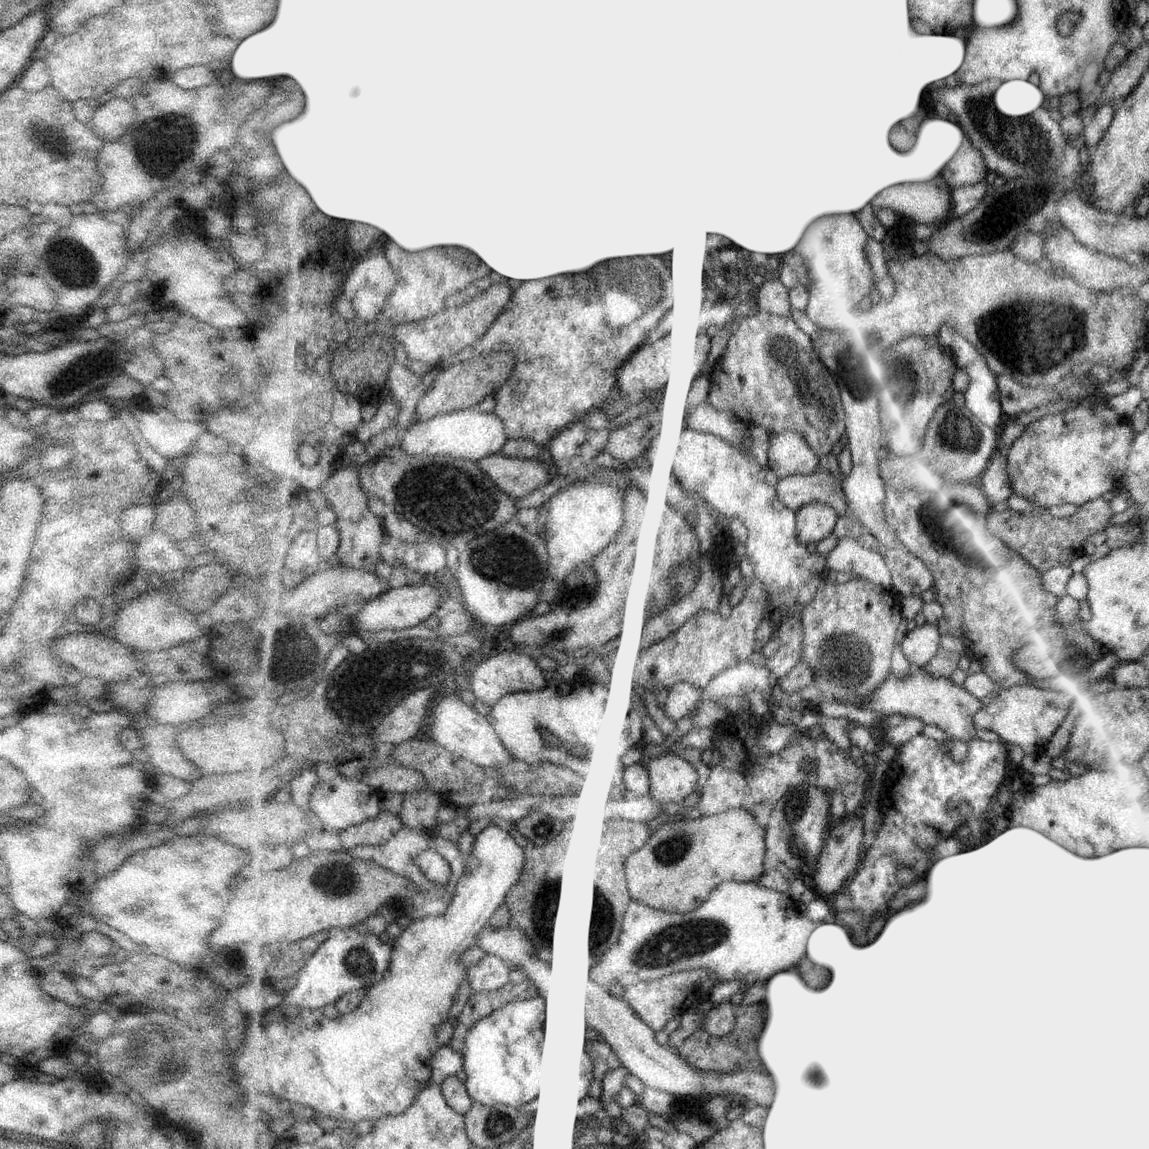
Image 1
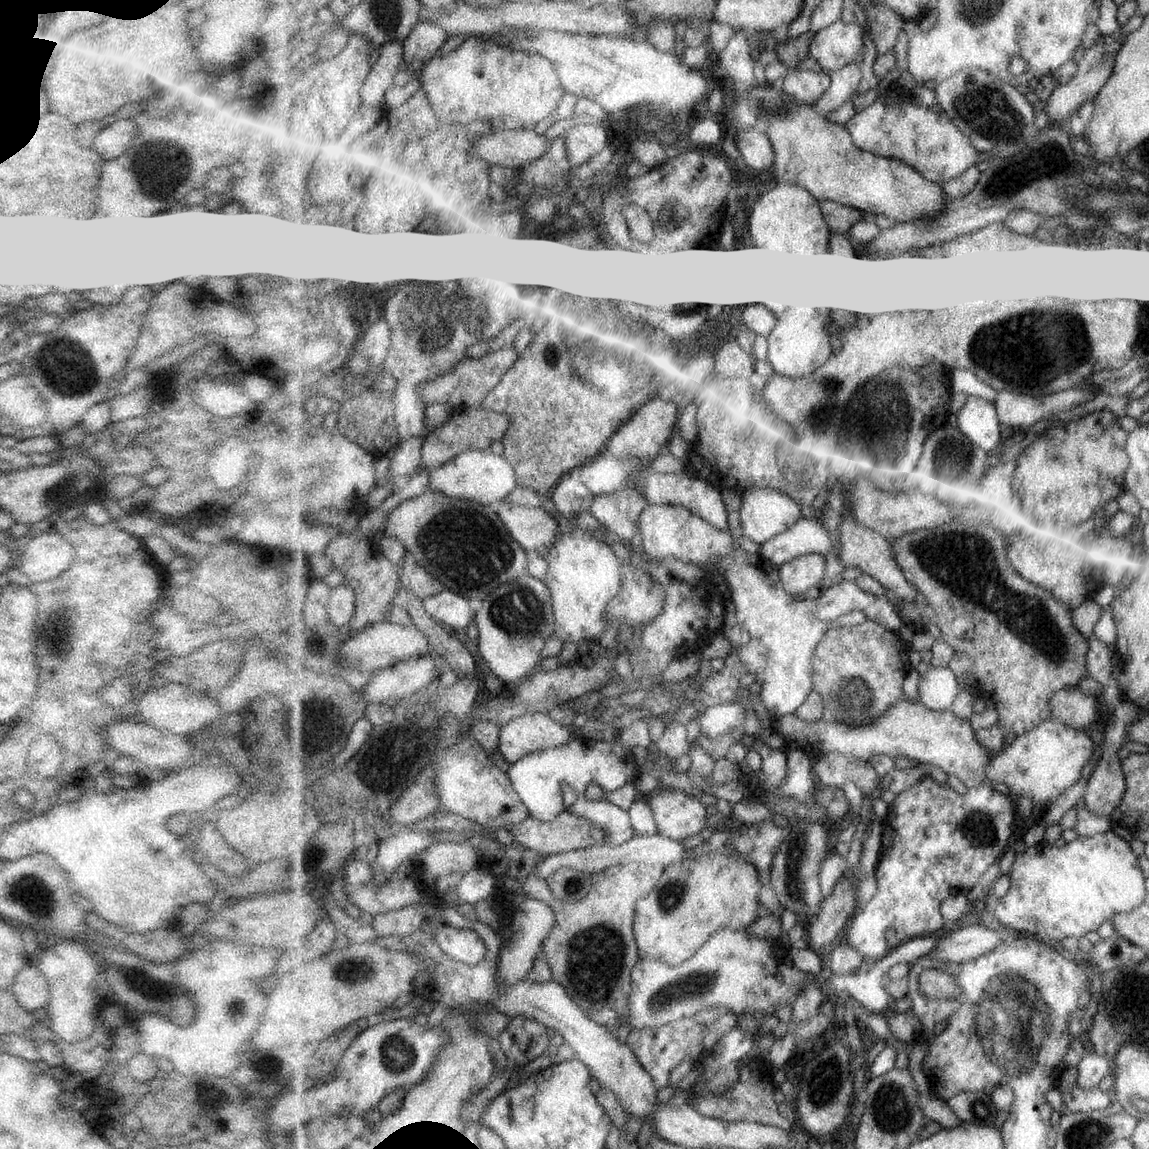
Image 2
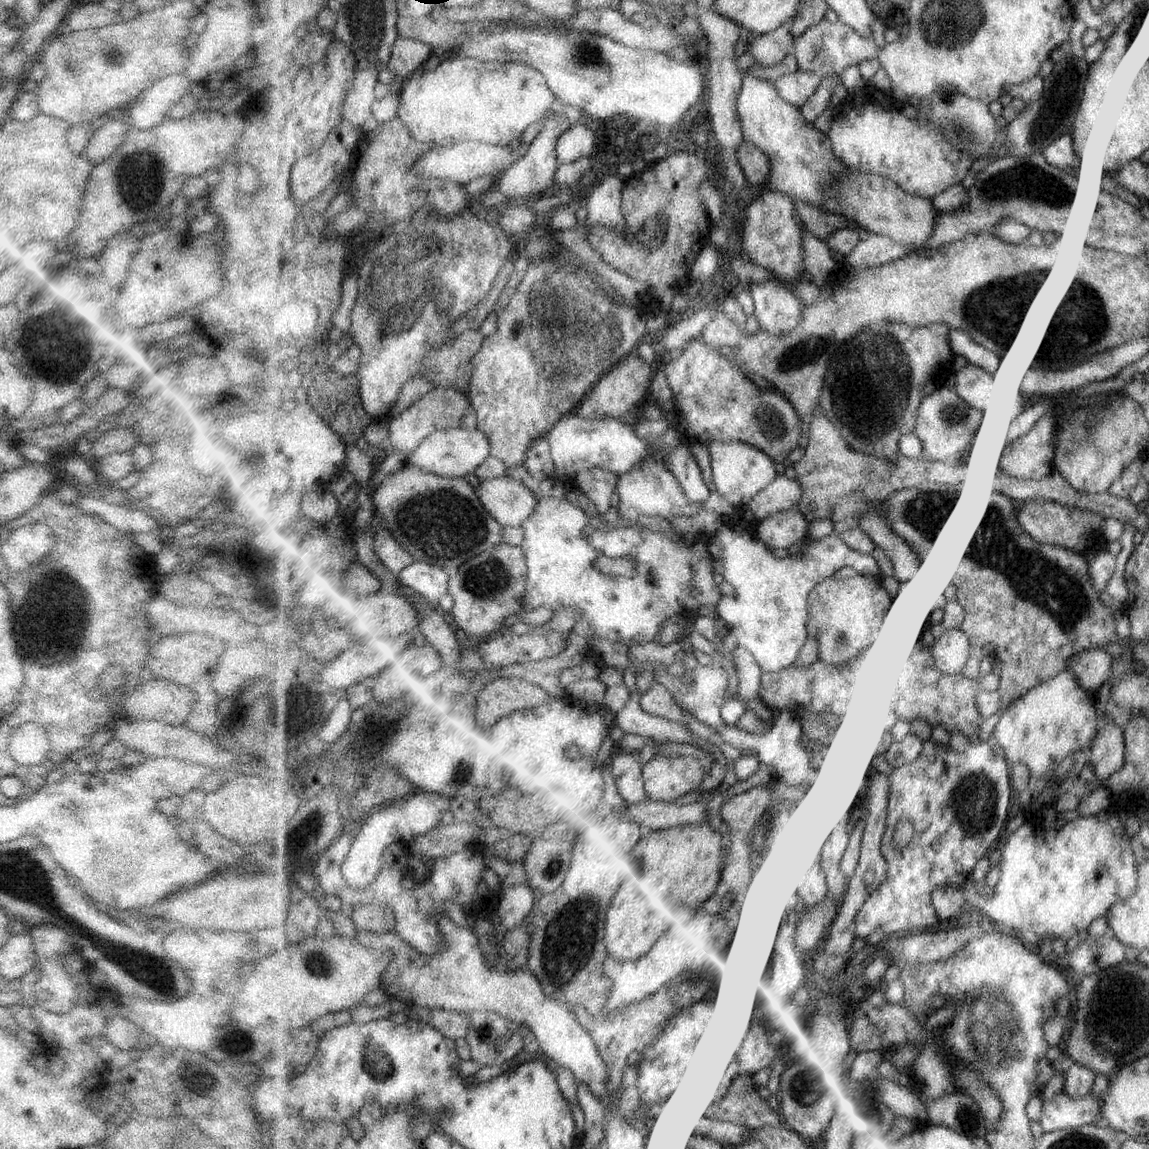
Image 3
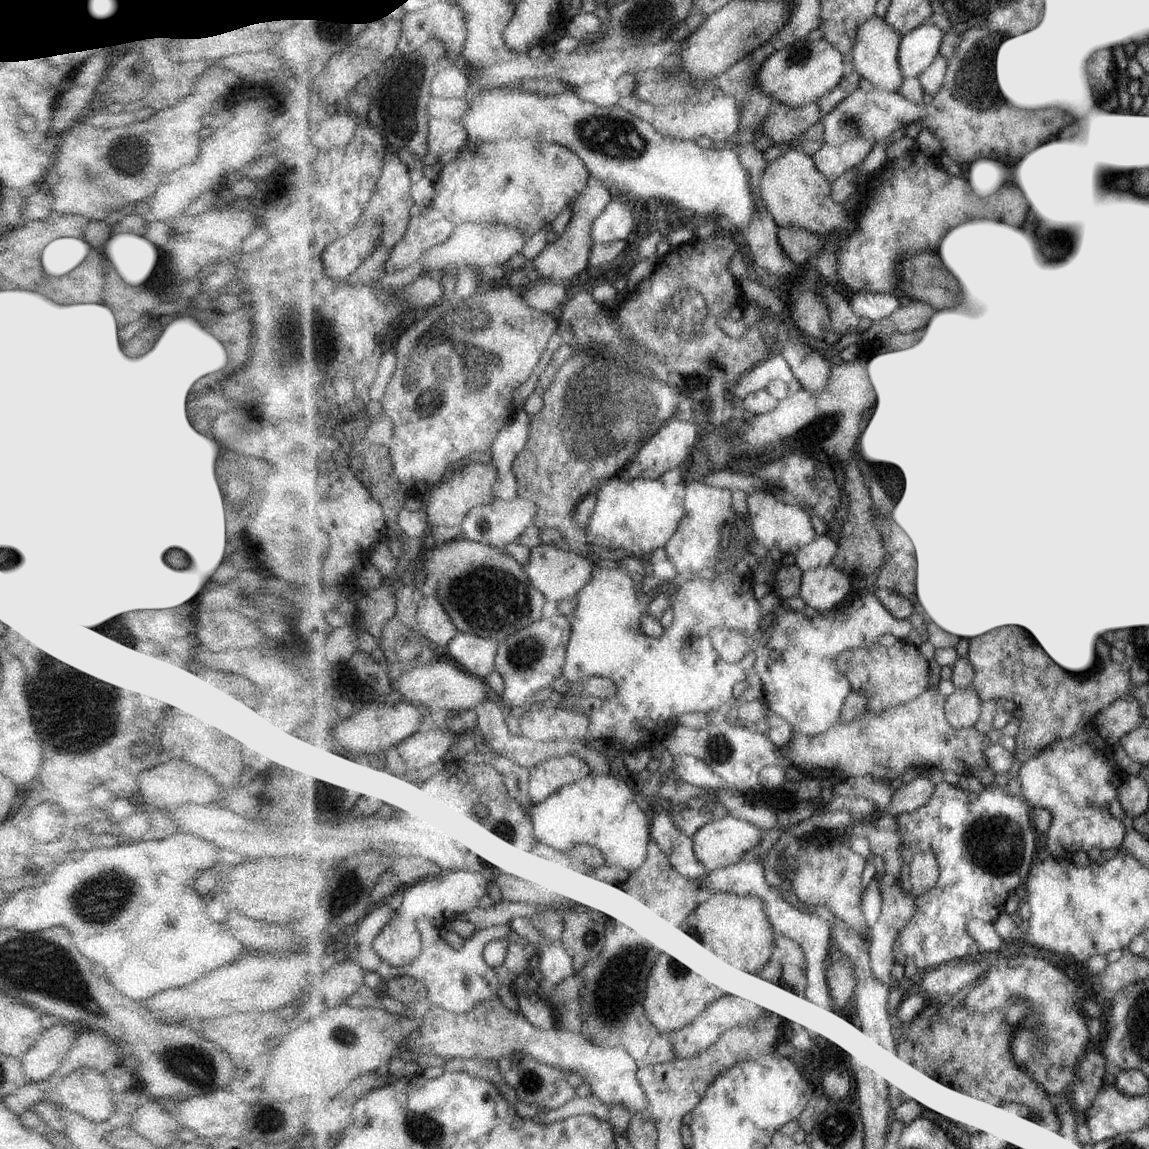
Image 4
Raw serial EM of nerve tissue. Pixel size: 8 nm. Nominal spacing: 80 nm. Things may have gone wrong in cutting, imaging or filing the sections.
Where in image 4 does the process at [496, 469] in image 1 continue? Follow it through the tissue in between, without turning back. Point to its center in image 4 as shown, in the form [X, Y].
[560, 574]

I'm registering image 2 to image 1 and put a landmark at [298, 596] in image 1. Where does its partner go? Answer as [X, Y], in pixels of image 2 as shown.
[323, 665]

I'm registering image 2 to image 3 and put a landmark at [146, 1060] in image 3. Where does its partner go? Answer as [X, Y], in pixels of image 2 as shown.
[163, 1093]

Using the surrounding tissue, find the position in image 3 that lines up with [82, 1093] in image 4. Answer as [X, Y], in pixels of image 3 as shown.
[48, 994]

